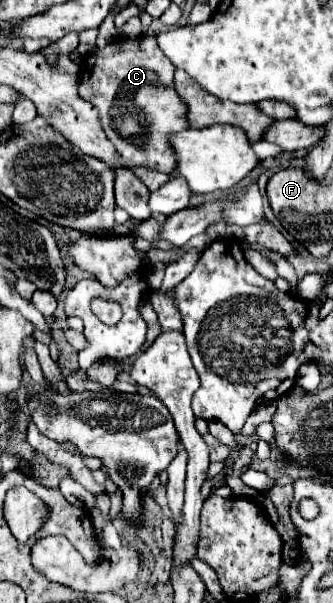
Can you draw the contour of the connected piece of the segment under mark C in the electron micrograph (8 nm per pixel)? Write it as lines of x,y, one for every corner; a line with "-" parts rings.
144,35
132,41
116,39
104,49
96,49
94,53
90,53
84,61
84,71
80,73
80,93
84,93
82,97
100,111
100,123
108,139
116,145
122,161
132,165
144,165
166,175
174,173
174,149
170,149
170,133
190,129
190,125
186,125
186,103
182,101
182,97
178,97
174,89
176,67
160,51
156,37

